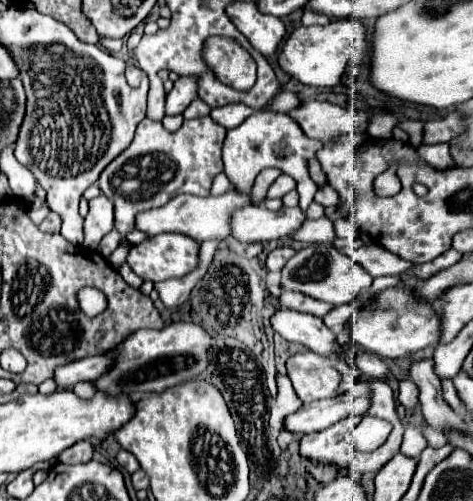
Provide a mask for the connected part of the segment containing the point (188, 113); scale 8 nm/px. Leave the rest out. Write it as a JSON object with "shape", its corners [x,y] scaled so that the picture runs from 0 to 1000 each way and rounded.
{"shape":[[[412,198],[391,222],[387,222],[387,234],[391,238],[408,238],[408,234],[433,234],[433,230],[442,230],[442,222],[446,222],[446,214],[429,202],[429,198]]]}

